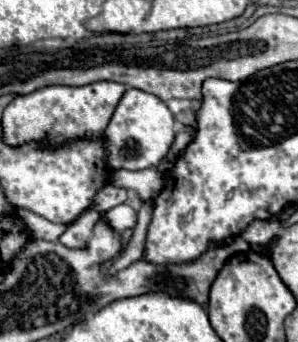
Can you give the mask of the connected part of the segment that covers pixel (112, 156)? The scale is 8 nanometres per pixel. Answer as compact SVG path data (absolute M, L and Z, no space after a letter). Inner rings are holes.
M129 88L119 100L115 114L105 128L105 138L109 138L109 162L113 168L125 170L145 170L157 166L169 152L175 140L175 120L163 100L137 88Z

